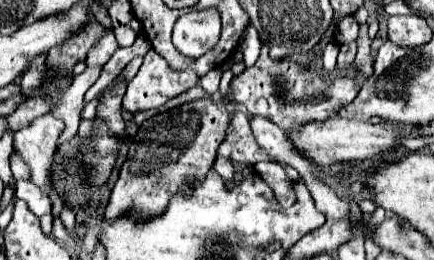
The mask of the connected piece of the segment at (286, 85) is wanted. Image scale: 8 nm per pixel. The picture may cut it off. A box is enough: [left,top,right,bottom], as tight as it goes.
[230,45,360,129]

